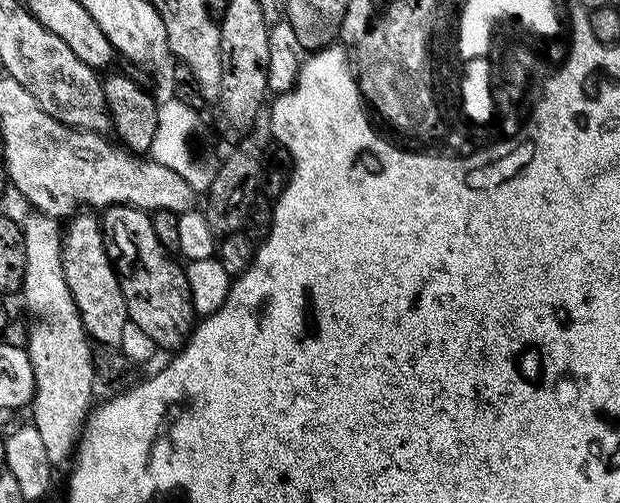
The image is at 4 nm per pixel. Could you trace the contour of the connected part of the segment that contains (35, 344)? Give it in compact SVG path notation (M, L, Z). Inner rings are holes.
M37 212L29 213L28 222L23 223L24 243L26 244L26 272L22 287L22 299L32 313L32 327L28 330L26 349L30 356L30 368L34 368L34 384L36 391L30 403L32 410L31 425L38 428L38 436L42 436L42 444L46 444L46 456L50 456L53 464L67 463L73 457L76 444L84 433L90 411L94 406L92 381L94 380L94 364L92 363L93 343L84 331L78 308L74 304L74 296L66 284L66 276L62 268L62 226L55 218L47 218Z

